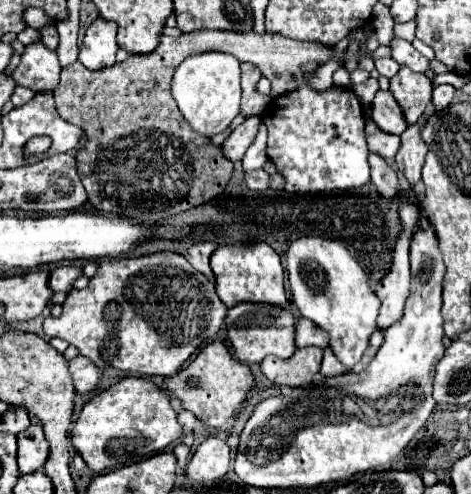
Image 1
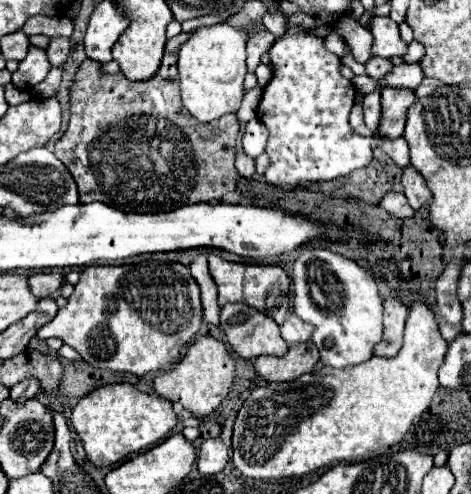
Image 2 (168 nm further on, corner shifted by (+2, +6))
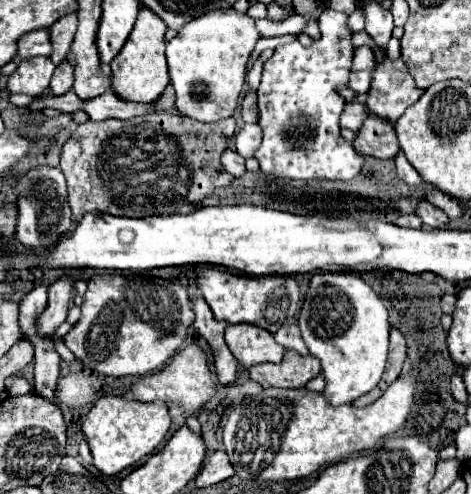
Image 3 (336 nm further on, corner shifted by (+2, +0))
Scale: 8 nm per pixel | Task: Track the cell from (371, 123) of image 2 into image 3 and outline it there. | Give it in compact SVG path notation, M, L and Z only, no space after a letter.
M346 104L344 108L344 114L340 118L340 126L342 128L350 128L350 130L360 130L362 122L364 122L364 104Z

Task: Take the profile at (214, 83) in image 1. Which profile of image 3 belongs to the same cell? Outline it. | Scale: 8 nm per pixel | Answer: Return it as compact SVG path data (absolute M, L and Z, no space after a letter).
M234 10L208 12L188 22L166 44L170 82L176 90L176 108L180 114L200 122L216 122L232 116L244 90L248 56L258 38L254 20Z

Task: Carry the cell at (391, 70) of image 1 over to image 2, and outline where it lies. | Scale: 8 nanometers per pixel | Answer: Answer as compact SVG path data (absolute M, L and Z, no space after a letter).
M370 58L366 64L364 64L364 68L366 68L366 76L370 76L370 78L382 78L386 72L390 72L390 68L392 68L392 62L388 60L388 58Z

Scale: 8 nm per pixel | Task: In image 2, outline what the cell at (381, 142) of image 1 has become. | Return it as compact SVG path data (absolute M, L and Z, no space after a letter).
M378 138L378 144L396 162L396 166L400 166L400 168L410 166L408 144L404 144L404 138L396 138L396 140L380 140Z

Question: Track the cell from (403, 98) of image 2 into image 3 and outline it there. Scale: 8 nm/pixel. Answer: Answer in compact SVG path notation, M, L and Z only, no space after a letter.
M366 118L362 128L358 130L354 148L364 156L394 158L400 150L394 124L388 126L388 122L380 122L380 118Z

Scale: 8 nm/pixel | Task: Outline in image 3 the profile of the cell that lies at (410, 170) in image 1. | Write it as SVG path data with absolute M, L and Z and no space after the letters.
M420 200L418 202L418 208L416 208L416 214L422 218L422 222L424 222L424 226L428 228L442 228L446 222L448 222L448 216L438 208L438 206L434 206L432 202L428 202L428 200Z

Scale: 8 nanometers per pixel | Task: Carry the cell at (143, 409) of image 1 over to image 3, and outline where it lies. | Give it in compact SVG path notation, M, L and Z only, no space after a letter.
M104 396L100 398L92 410L84 416L82 432L90 446L94 466L112 476L120 470L140 462L144 456L152 454L164 436L170 430L170 414L164 402L150 402L142 404L138 400L126 400L122 396Z

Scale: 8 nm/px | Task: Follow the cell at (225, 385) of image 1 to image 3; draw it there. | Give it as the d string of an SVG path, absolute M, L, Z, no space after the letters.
M198 344L186 346L176 356L172 356L170 364L162 372L156 372L152 376L140 378L132 386L132 394L140 402L162 400L168 408L182 408L188 416L192 416L192 414L198 416L202 406L216 396L216 382L214 382L214 376L210 372L210 364L208 364L206 352Z

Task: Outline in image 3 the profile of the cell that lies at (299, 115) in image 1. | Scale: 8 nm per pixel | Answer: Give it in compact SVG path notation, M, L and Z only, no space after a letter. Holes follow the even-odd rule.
M324 8L324 12L318 16L322 38L318 42L312 42L312 46L304 48L300 42L282 44L274 50L274 56L264 62L262 70L262 82L258 88L258 106L260 106L260 128L264 132L262 146L256 152L256 160L260 162L260 170L264 174L274 174L276 178L290 178L290 180L350 180L356 174L360 174L364 166L364 156L356 154L356 148L352 142L348 142L340 134L340 114L344 112L346 100L336 92L338 86L348 84L348 74L352 70L352 34L346 28L348 16L342 12L336 12L332 8ZM294 118L304 118L304 130L294 128Z

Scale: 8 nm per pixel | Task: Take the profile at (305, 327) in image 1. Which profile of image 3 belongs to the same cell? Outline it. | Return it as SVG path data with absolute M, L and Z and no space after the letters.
M284 324L284 326L280 326L280 330L274 334L274 338L286 350L296 350L302 356L308 354L308 348L306 348L306 344L302 340L302 334L300 334L298 324Z

